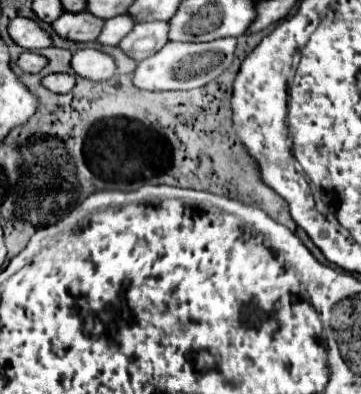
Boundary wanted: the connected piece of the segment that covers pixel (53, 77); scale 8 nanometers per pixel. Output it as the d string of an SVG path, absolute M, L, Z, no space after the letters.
M50 74L42 78L42 86L48 88L50 92L68 92L74 86L74 76L68 74Z

